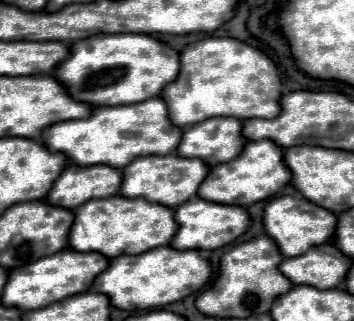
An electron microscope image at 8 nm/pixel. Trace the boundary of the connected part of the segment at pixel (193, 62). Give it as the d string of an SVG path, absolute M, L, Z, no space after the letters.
M206 37L188 45L180 55L180 63L178 79L162 91L174 125L190 127L208 117L268 119L280 115L282 79L274 61L260 49L232 37Z

